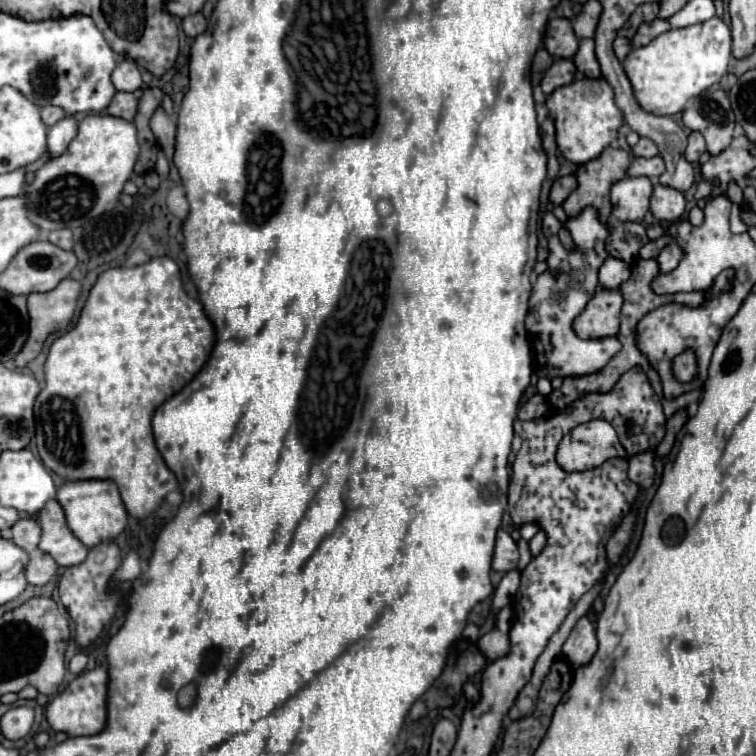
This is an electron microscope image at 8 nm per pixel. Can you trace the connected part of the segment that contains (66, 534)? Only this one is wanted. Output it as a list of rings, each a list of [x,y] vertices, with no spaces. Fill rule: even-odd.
[[[52,499],[44,505],[44,509],[38,513],[38,523],[42,529],[40,549],[50,553],[58,567],[72,567],[84,561],[88,549],[68,529],[58,501]]]

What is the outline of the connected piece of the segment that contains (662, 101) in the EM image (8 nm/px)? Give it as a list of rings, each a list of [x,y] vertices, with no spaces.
[[[712,17],[704,23],[696,23],[684,29],[670,29],[650,41],[646,47],[632,49],[622,63],[638,105],[654,115],[680,113],[692,97],[718,83],[732,53],[732,37],[728,25],[722,19]]]

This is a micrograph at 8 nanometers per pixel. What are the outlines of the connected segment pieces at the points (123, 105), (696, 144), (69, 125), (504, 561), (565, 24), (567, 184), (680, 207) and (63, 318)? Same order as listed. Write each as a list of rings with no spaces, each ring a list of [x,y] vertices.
[[[116,93],[112,103],[106,107],[106,115],[112,117],[122,117],[126,121],[132,121],[136,115],[136,97],[132,93]]]
[[[692,131],[692,133],[690,133],[690,137],[688,137],[688,147],[686,147],[684,157],[686,157],[686,159],[692,163],[692,161],[698,161],[698,157],[700,157],[704,151],[706,151],[704,137],[702,137],[700,133]]]
[[[70,115],[60,119],[54,127],[50,127],[48,129],[48,151],[50,151],[50,155],[64,153],[66,147],[70,145],[70,141],[76,137],[76,133],[78,133],[78,121]]]
[[[500,529],[498,537],[496,537],[496,549],[494,549],[492,569],[500,571],[500,573],[506,573],[506,571],[516,569],[516,563],[518,563],[516,543],[514,543],[514,539],[506,531]]]
[[[552,17],[546,25],[546,33],[542,39],[542,45],[548,49],[548,53],[554,59],[560,57],[572,57],[578,49],[578,39],[572,31],[572,23],[568,19]]]
[[[568,175],[568,177],[558,177],[552,185],[552,191],[550,191],[550,201],[554,205],[562,205],[564,199],[576,189],[576,177],[574,175]]]
[[[656,183],[650,199],[650,209],[660,221],[678,221],[684,215],[686,201],[680,191]]]
[[[64,279],[58,283],[56,289],[48,291],[48,293],[30,293],[28,295],[28,313],[30,313],[30,333],[28,333],[28,339],[26,339],[26,345],[20,349],[18,357],[14,357],[14,365],[18,369],[24,369],[42,349],[46,337],[52,333],[52,329],[62,329],[70,323],[72,315],[74,315],[74,309],[76,309],[76,297],[80,295],[80,289],[82,285],[74,279]]]

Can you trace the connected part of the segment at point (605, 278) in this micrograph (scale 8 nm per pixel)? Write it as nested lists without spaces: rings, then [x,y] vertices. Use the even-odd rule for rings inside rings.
[[[608,257],[600,267],[600,285],[606,289],[618,289],[624,281],[630,277],[630,265],[624,261],[618,261],[614,257]]]

